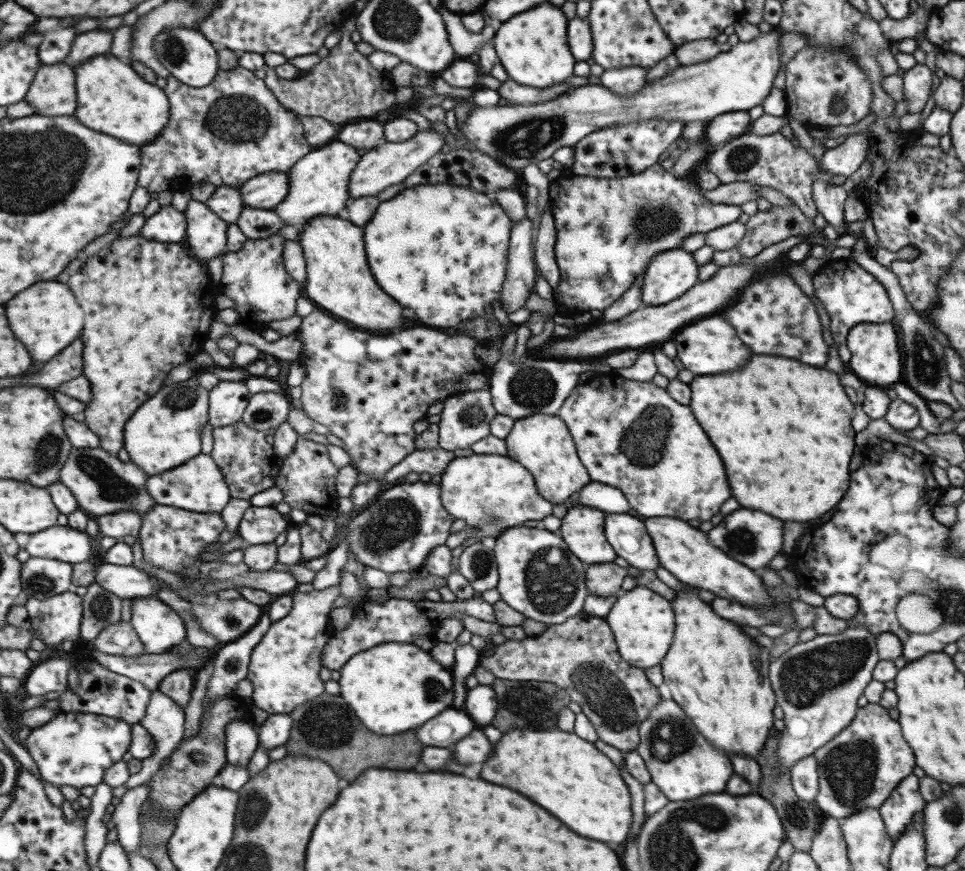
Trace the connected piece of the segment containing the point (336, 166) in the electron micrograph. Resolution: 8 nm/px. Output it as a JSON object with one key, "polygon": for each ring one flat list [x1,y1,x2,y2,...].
{"polygon":[[333,140,317,150,302,156,287,174,287,194,284,199,273,208,274,213,284,225,301,227,314,216,333,216,346,208,348,200,347,181,351,171,359,162,357,149]]}

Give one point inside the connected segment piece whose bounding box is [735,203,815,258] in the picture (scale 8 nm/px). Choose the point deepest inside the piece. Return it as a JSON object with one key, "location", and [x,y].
{"location":[763,229]}

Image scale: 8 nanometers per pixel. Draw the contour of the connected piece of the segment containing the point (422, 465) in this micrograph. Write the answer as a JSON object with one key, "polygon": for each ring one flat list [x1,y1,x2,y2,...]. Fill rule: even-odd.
{"polygon":[[442,448,429,450,414,449,401,462,389,468,382,476,385,482,402,482,403,477,409,472,427,472,430,476,441,474,445,467,454,459,453,451,446,451]]}

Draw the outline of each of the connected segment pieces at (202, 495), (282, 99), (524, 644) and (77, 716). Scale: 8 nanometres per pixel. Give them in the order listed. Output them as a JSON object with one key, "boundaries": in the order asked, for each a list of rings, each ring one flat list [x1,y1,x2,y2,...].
{"boundaries":[[[199,453,169,472,148,476,145,485,147,494,155,503,167,504,184,511,219,513,230,499,223,473,209,454]],[[348,17,342,23,337,46,328,49,325,57,310,70,301,72,299,77,285,80,277,76,271,67,264,67,264,84,285,109,300,117,319,117,333,125,343,126,374,118,375,112,384,112,394,103,394,86,388,74,374,69,366,56,361,55,355,49,355,43,349,39,349,34,356,30,355,17]],[[581,611,561,624,546,625,546,629,538,635,525,636,521,640,507,639,493,647,492,654,478,659,478,666,501,680,543,681,562,688,568,699,575,702,580,712,589,719,599,740,617,748,622,754,635,750,639,742,639,724,661,700,657,687,646,679,644,669,633,667,619,657,614,636,603,617]],[[57,713,46,724,32,730,27,740,31,758,41,780,51,786,95,786,103,773,128,751,131,725,108,716,87,713]]]}

